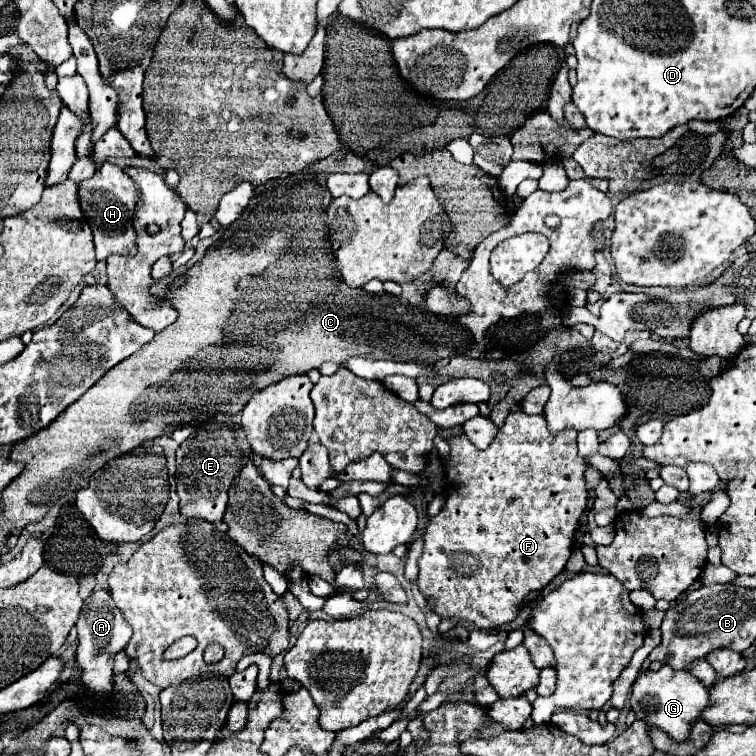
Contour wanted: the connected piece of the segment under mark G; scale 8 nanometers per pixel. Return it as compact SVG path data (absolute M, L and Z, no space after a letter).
M661 666L657 672L641 670L631 688L631 706L637 718L643 718L647 726L657 726L665 730L677 742L687 740L691 722L699 718L699 712L709 705L709 688L701 684L695 676L685 670L673 670L671 666Z

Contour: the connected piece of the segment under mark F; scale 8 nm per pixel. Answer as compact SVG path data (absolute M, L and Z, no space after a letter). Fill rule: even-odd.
M521 410L511 412L505 418L505 424L501 426L497 438L491 442L489 448L485 450L477 450L469 438L465 438L465 434L461 436L449 436L449 448L451 454L441 458L441 462L445 464L447 470L447 498L445 498L445 506L441 508L441 512L437 516L433 516L425 528L425 548L423 554L419 558L419 590L423 592L425 598L435 598L435 612L441 618L459 618L459 620L469 620L475 628L479 630L495 630L501 624L507 624L511 620L517 618L519 608L523 606L525 598L533 592L543 590L563 568L565 562L571 556L571 546L573 546L573 534L579 526L579 520L587 508L587 486L585 486L585 462L577 456L577 432L575 430L565 430L561 434L551 434L547 428L547 422L543 416L529 416Z

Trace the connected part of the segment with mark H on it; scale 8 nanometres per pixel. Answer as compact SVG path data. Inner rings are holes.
M103 162L95 168L95 174L89 180L79 182L77 192L81 210L89 228L93 230L97 260L105 260L109 254L125 254L135 250L135 232L133 232L133 218L135 218L135 204L137 204L137 188L127 178L127 174L113 162Z

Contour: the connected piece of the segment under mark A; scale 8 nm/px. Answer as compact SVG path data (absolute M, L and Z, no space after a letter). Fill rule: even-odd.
M93 590L91 596L83 602L79 620L77 620L79 646L75 662L81 668L83 682L97 696L109 696L113 690L113 656L123 650L131 638L131 626L123 620L119 608L115 606L109 590Z

